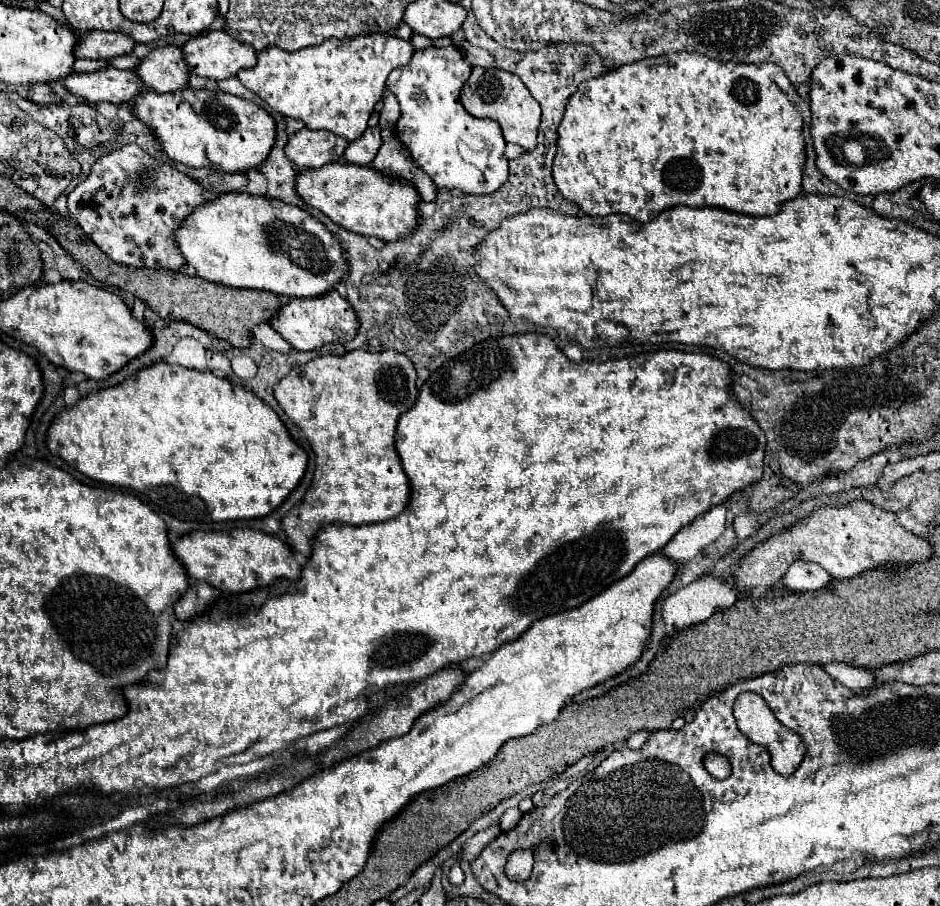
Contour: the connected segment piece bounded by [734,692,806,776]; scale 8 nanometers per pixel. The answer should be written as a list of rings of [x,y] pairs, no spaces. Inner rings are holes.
[[[742,692],[736,698],[736,704],[734,704],[734,716],[736,716],[736,724],[738,724],[738,728],[744,736],[748,736],[752,742],[768,748],[768,752],[772,754],[772,767],[776,772],[782,776],[789,776],[796,771],[800,762],[802,762],[802,758],[804,758],[806,746],[800,740],[800,736],[796,736],[794,732],[790,732],[788,728],[778,724],[774,714],[764,704],[762,696],[758,696],[754,692]]]

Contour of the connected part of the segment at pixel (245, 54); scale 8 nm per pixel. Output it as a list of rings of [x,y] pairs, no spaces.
[[[226,32],[198,34],[184,42],[182,52],[188,68],[210,80],[224,80],[242,68],[256,66],[256,52]]]

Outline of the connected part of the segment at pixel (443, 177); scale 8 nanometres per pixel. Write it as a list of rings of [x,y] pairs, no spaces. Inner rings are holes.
[[[456,46],[416,50],[410,64],[396,68],[388,76],[388,88],[400,102],[402,116],[394,126],[398,140],[408,148],[418,168],[422,168],[438,190],[460,190],[464,194],[492,194],[508,178],[508,160],[504,158],[504,138],[494,120],[478,120],[470,116],[460,104],[460,88],[470,76],[470,64],[464,62]]]

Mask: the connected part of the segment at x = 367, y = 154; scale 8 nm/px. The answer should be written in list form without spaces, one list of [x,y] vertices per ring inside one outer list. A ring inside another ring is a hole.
[[[380,126],[366,128],[364,134],[358,140],[348,144],[348,148],[344,150],[344,160],[358,164],[358,166],[370,166],[378,148],[380,148],[380,144],[382,144]]]

